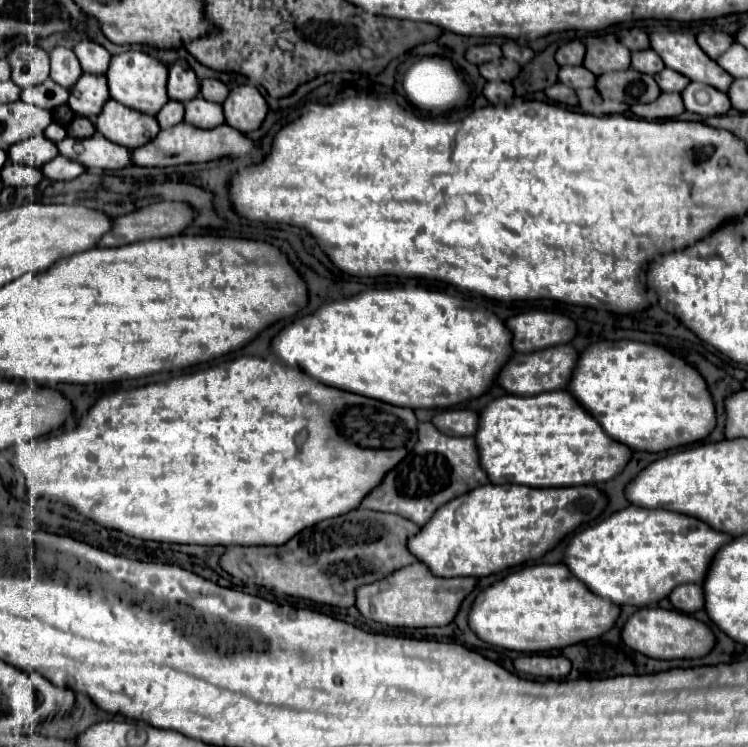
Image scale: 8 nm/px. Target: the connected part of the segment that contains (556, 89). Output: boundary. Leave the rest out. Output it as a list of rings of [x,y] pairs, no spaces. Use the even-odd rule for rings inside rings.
[[[562,82],[554,84],[552,88],[546,88],[544,92],[546,92],[546,96],[548,96],[550,100],[554,100],[554,102],[560,102],[560,104],[564,104],[564,106],[578,106],[578,96],[576,96],[576,92],[574,92],[572,88],[568,88],[566,84],[562,84]]]

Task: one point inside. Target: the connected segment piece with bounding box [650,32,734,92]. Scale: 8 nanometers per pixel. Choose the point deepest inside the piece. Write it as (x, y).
(679, 51)

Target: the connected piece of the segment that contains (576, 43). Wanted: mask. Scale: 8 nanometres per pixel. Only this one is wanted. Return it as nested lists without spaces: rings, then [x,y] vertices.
[[[572,40],[572,42],[558,48],[556,62],[560,66],[580,66],[584,60],[584,54],[586,54],[584,44],[580,40]]]

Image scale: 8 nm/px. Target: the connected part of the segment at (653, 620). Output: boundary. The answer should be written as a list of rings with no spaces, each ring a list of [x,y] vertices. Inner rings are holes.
[[[644,608],[638,610],[624,626],[622,640],[636,652],[642,652],[644,656],[658,658],[658,660],[676,660],[676,658],[704,658],[716,644],[716,636],[712,630],[678,610],[666,610],[666,608]]]

